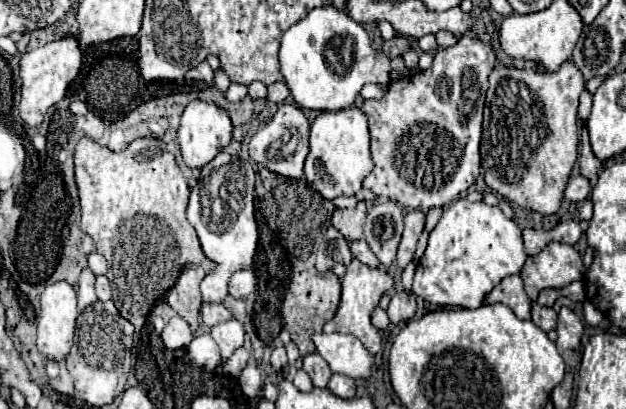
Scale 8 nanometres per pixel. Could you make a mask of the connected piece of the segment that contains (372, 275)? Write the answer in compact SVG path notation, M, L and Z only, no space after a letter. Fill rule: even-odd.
M354 258L348 264L346 276L342 278L342 300L340 300L340 308L338 308L336 316L324 326L324 332L326 334L332 334L332 332L352 334L352 336L360 338L364 342L364 346L372 354L378 354L382 350L382 338L380 338L378 328L374 328L370 324L370 314L378 306L380 296L384 292L392 290L392 288L394 288L394 280L392 280L392 276L384 268L370 268L370 266L366 266L366 264L362 264L360 260Z

